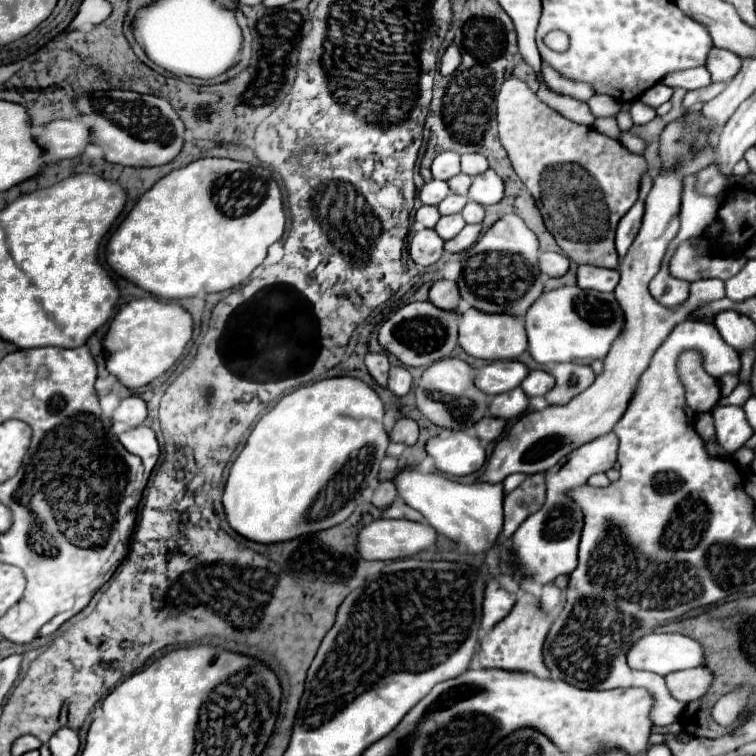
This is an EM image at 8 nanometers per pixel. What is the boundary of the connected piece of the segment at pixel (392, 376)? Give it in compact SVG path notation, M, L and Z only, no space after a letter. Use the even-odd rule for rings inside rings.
M394 364L394 366L390 368L390 372L388 372L388 388L390 388L396 396L404 396L404 394L408 394L410 386L412 386L412 376L410 376L410 372L408 372L404 366Z

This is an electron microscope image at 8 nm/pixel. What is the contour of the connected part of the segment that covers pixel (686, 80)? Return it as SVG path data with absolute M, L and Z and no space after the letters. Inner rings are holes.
M704 66L692 68L692 70L678 70L672 74L666 74L662 82L670 88L684 88L684 90L696 90L710 84L710 74Z

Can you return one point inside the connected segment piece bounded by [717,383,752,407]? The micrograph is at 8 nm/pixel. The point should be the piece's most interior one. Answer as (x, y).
(742, 392)

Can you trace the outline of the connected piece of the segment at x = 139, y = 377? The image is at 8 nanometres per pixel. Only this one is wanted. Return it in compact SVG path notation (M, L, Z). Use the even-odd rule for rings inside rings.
M156 298L130 300L120 306L102 338L106 368L128 388L146 386L180 358L190 338L192 318L178 304L160 302Z

